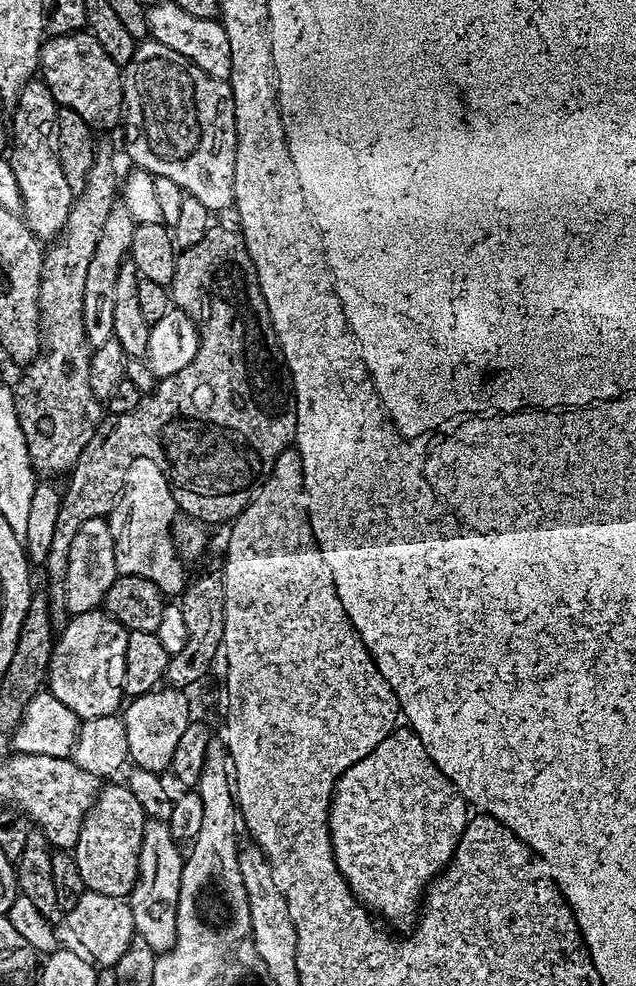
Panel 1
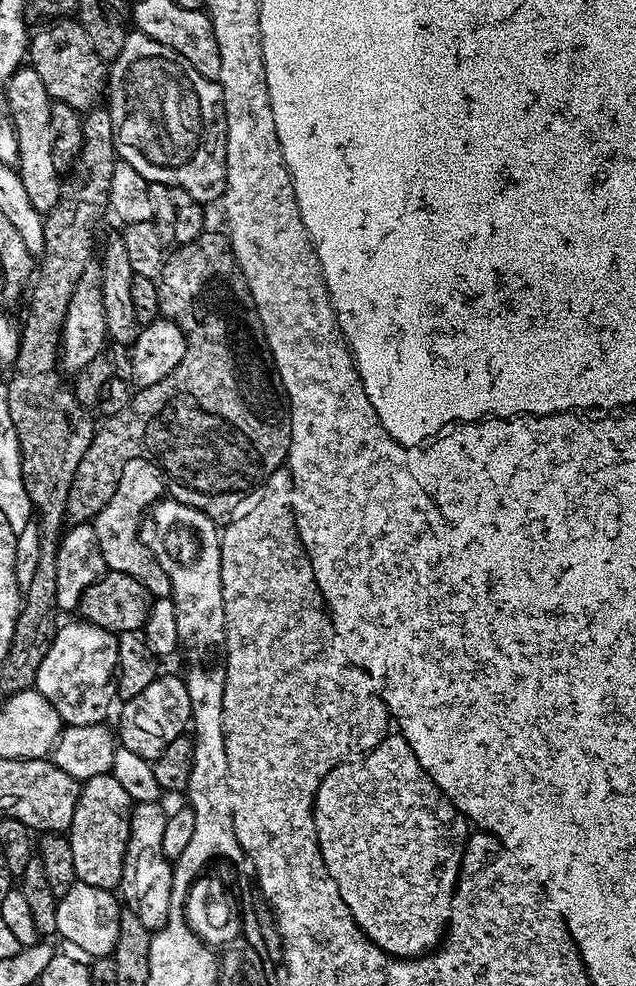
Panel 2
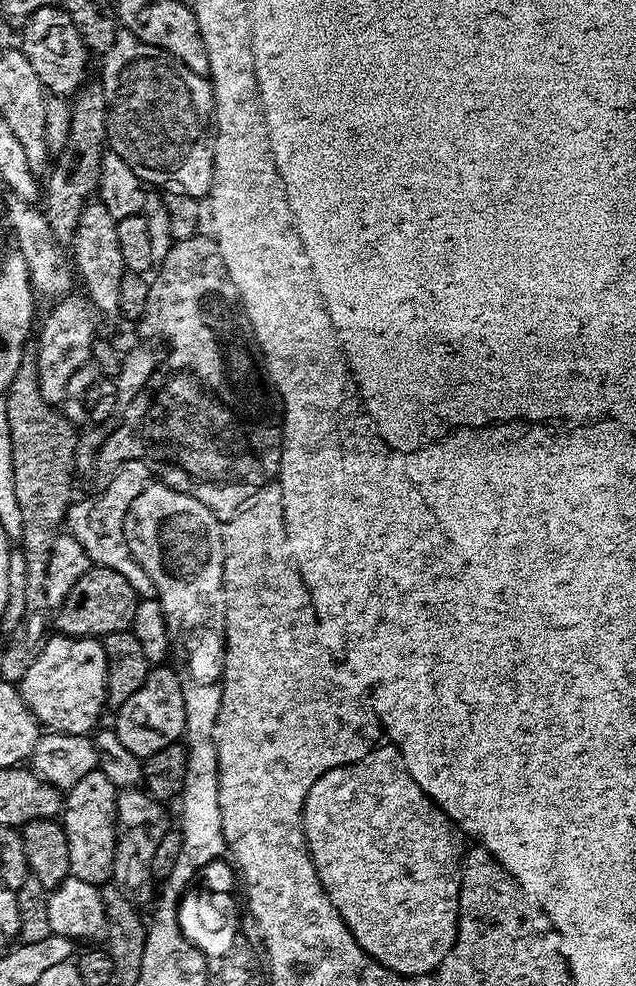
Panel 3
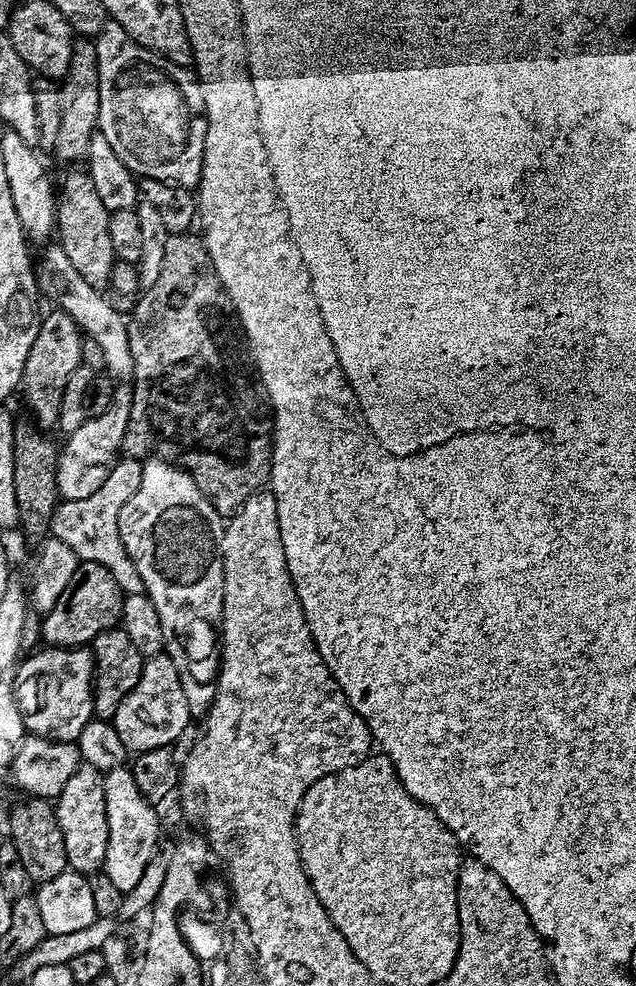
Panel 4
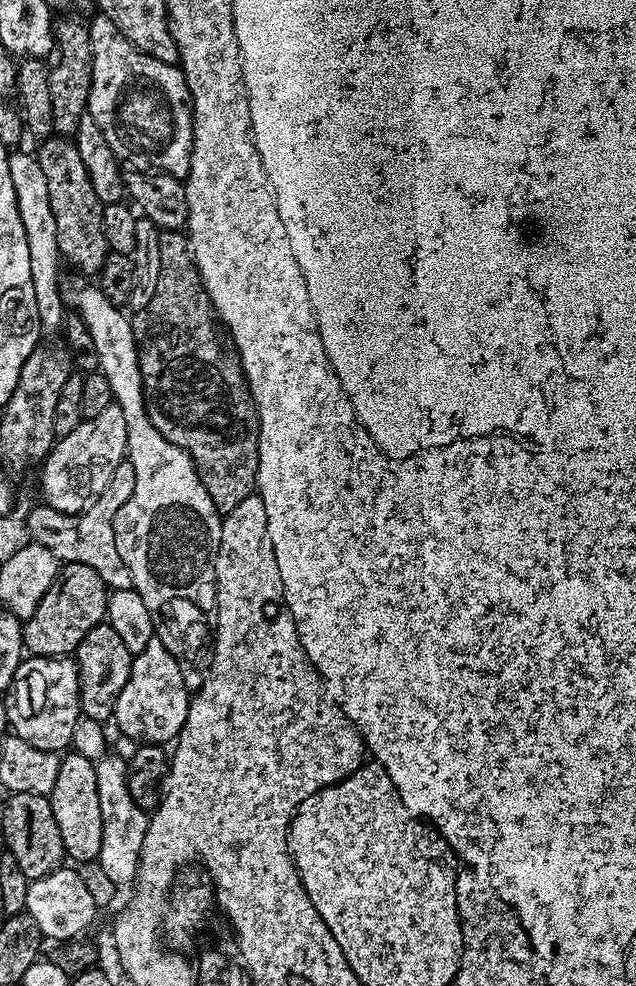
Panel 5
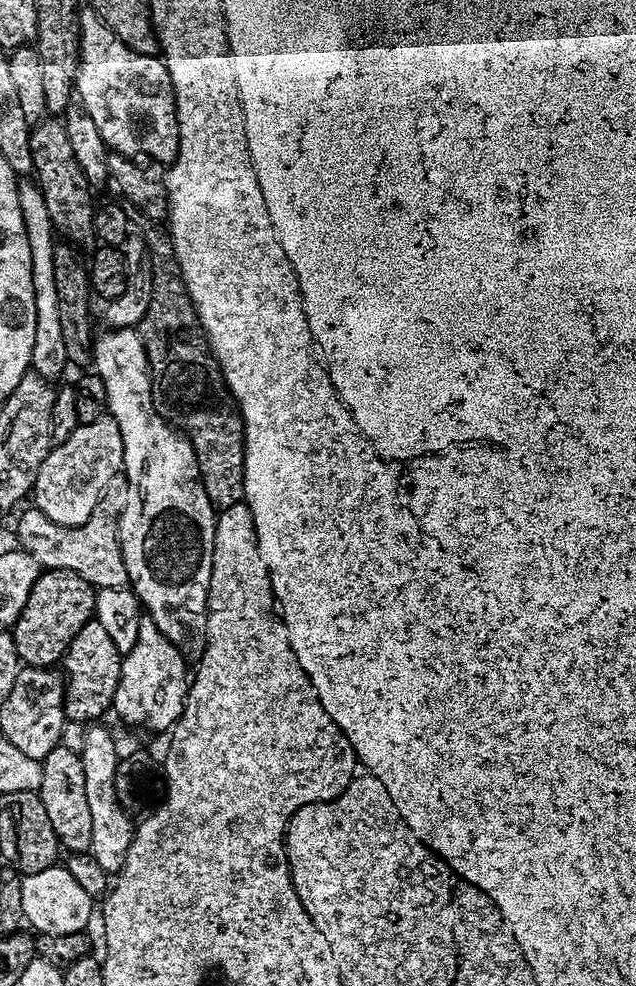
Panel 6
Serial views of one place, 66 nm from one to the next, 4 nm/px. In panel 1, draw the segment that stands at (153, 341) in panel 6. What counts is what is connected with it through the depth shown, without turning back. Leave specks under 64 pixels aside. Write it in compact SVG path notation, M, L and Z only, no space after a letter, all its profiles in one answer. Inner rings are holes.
M216 222L208 227L206 234L202 234L202 239L198 243L183 249L176 257L170 295L173 305L180 308L196 324L196 329L200 335L198 354L194 354L192 361L186 366L182 366L182 370L178 370L178 374L163 377L147 398L140 399L134 410L130 410L129 413L121 416L113 415L111 418L101 420L94 438L90 438L90 442L86 442L86 450L82 450L78 462L72 467L71 473L67 477L67 480L69 479L68 489L66 487L63 489L60 498L58 522L54 525L54 538L50 541L48 556L44 559L42 565L43 571L48 571L48 580L52 583L46 589L46 595L49 599L48 609L50 610L50 622L53 629L65 628L70 619L70 613L64 601L66 598L66 586L64 585L66 582L66 566L70 562L70 542L74 542L74 534L78 534L78 530L82 530L82 526L86 526L86 522L107 517L108 513L114 510L118 494L124 489L124 475L126 470L130 470L130 462L134 462L138 458L150 458L154 462L158 462L158 466L164 471L166 478L172 485L177 509L185 517L205 526L224 523L224 525L227 525L235 520L240 515L240 511L248 505L257 485L272 473L272 467L278 462L278 454L282 454L287 448L293 447L296 439L296 396L292 392L292 378L288 374L288 366L284 363L284 356L280 353L280 343L274 334L274 326L270 322L270 310L266 310L266 298L262 298L262 285L258 282L256 267L246 250L246 242L239 231L235 227L223 228L219 222Z

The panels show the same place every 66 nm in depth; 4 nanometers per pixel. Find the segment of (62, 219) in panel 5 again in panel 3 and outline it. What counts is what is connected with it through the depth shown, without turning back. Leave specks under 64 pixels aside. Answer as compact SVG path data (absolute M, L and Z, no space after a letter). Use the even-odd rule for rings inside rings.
M89 202L85 204L78 218L76 234L70 241L70 247L72 247L70 256L74 261L75 275L79 279L80 276L84 279L84 288L88 291L87 299L91 307L104 316L117 315L120 312L120 287L126 271L122 262L122 250L118 246L116 222L102 203Z

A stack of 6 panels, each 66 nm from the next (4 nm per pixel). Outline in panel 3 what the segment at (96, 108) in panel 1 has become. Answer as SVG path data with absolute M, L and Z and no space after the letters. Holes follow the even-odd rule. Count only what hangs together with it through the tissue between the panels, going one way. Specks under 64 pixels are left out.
M51 6L38 9L26 21L22 35L22 51L34 66L34 71L41 79L43 87L53 96L71 97L81 84L85 83L88 72L90 53L84 44L82 34L74 26L70 14L63 7Z

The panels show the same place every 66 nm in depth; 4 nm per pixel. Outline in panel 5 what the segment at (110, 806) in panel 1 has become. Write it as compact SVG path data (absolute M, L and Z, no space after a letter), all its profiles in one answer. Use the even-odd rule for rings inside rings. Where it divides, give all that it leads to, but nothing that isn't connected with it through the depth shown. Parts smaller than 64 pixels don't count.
M69 751L60 761L58 778L52 787L50 799L54 821L57 823L58 830L61 831L65 857L69 861L76 860L72 862L95 861L100 855L102 846L102 822L104 819L102 810L98 806L96 770L93 761L78 752Z

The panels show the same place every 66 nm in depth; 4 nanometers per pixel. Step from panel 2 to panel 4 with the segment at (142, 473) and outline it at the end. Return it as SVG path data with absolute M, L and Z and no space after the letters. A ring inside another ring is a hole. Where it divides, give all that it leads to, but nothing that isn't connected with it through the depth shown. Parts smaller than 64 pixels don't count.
M117 459L106 482L102 482L102 486L98 486L98 490L94 490L90 498L64 500L57 503L55 510L52 511L51 535L66 542L66 546L70 546L70 550L74 550L74 554L81 561L89 560L106 566L106 570L114 574L120 591L125 594L144 592L142 578L134 562L126 554L122 538L118 534L118 518L122 514L122 506L126 506L126 502L134 498L134 490L138 490L139 484L142 483L143 469L144 465L139 459Z

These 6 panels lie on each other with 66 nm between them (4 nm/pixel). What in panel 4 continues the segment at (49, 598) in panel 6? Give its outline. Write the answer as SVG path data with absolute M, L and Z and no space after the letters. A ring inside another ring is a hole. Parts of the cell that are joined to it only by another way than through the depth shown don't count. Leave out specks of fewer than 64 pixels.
M85 560L77 563L66 590L58 594L58 602L42 616L42 640L54 648L78 648L91 645L100 632L105 632L120 624L125 593L120 591L118 582L106 566Z

